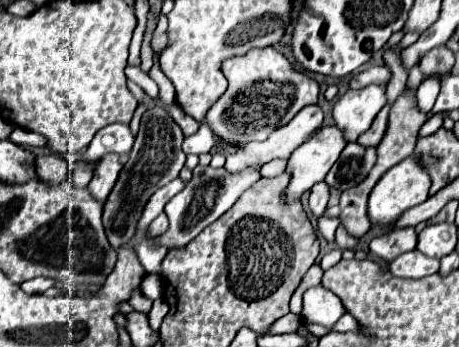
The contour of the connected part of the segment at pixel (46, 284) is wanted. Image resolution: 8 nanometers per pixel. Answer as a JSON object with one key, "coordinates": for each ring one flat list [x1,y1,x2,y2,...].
{"coordinates":[[36,277,31,280,23,282,20,287,28,294,43,293,49,288,53,287,56,281,45,277]]}

